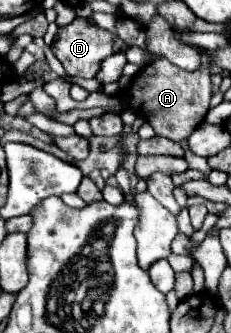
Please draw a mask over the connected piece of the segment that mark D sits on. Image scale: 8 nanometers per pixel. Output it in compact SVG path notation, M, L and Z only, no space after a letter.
M76 17L70 25L58 31L54 55L60 59L68 75L92 79L100 67L100 61L112 53L114 35L108 29L90 25L82 17Z

